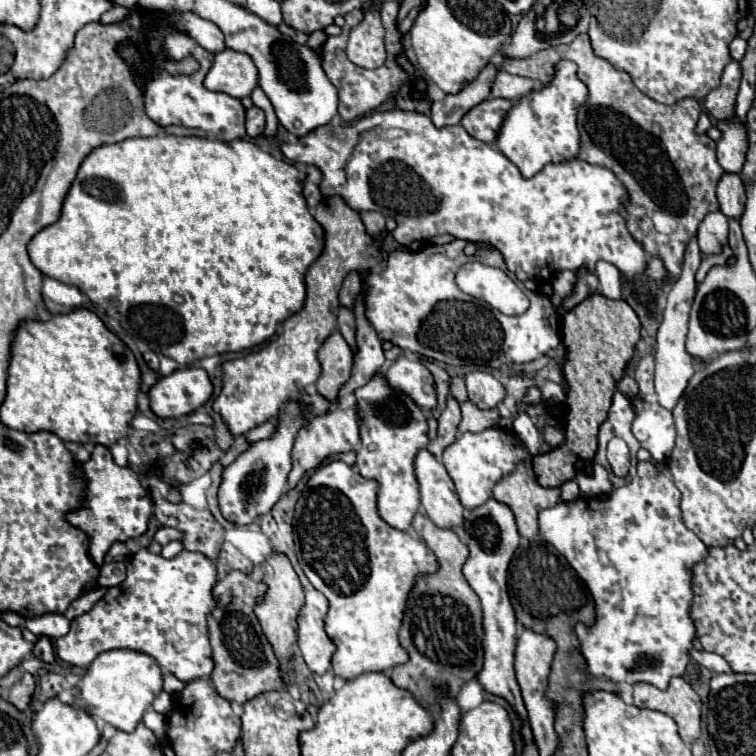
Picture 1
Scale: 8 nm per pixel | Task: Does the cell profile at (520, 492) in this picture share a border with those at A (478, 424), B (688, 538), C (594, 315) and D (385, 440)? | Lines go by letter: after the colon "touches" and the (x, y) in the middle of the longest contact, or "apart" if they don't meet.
A: apart
B: touches (538, 515)
C: touches (538, 481)
D: apart

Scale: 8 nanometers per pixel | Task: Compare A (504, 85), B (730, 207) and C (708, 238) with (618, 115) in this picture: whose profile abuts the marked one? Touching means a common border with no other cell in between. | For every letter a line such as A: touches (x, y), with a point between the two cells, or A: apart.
A: touches (520, 74)
B: touches (716, 191)
C: touches (703, 219)

